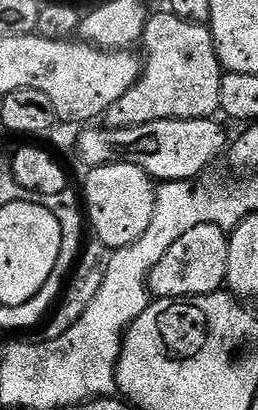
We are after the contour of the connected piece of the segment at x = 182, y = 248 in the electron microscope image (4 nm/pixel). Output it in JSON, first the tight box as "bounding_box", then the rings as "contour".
{"bounding_box":[148,225,228,298],"contour":[[[199,225],[186,231],[162,259],[158,267],[148,276],[148,292],[153,298],[161,297],[204,297],[207,293],[218,293],[225,288],[226,251],[228,233],[217,225]]]}

